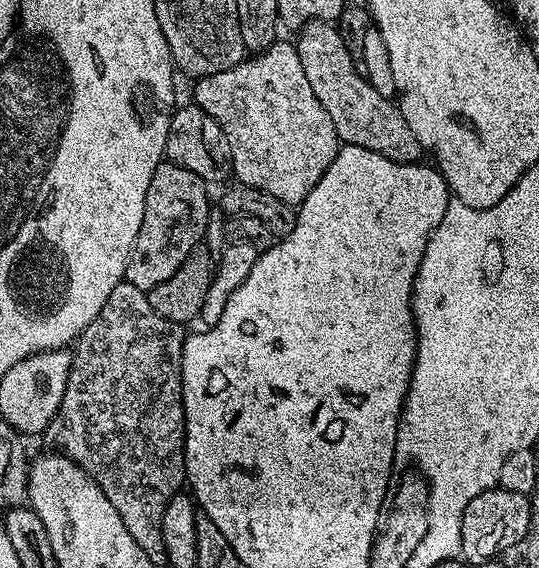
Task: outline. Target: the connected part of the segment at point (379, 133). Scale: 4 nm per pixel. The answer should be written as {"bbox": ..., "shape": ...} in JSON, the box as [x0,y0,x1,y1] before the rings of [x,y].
{"bbox":[295,20,422,164],"shape":[[[308,20],[300,25],[295,36],[296,53],[298,58],[302,58],[302,71],[314,90],[314,98],[318,98],[322,110],[330,114],[340,143],[374,150],[374,154],[382,154],[399,164],[417,163],[422,149],[418,138],[414,138],[414,130],[406,126],[406,118],[402,118],[399,107],[370,86],[367,76],[347,49],[345,36],[337,25],[326,20]]]}

